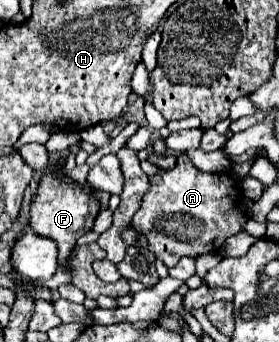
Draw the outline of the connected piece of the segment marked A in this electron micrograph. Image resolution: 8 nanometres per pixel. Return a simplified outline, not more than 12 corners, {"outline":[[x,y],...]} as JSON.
{"outline":[[186,154],[150,176],[132,226],[166,266],[218,252],[248,214]]}

